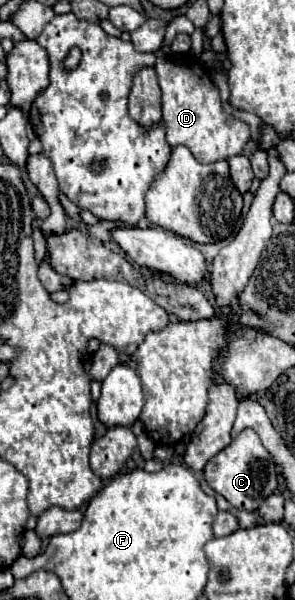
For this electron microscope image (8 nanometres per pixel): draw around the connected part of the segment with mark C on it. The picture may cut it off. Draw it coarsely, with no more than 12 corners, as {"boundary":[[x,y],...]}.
{"boundary":[[244,429],[204,467],[230,505],[256,511],[278,487],[276,465]]}

